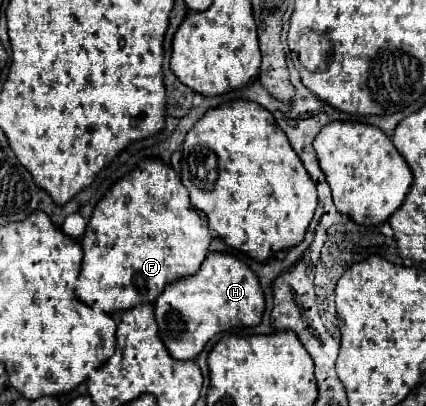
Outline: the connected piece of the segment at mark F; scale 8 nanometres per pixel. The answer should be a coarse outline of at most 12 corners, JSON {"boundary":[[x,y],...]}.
{"boundary":[[145,159],[97,203],[75,293],[109,315],[199,271],[211,229]]}

